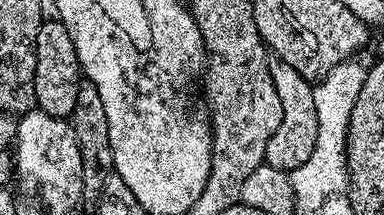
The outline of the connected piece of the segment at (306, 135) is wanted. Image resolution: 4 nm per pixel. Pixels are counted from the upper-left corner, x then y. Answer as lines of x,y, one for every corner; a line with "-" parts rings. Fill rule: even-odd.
272,59
268,66
275,90
278,91
278,99
282,102
282,123
278,123
278,131
274,131
270,143
266,143
264,164
291,174
293,169
302,167
302,163
310,159
310,153
314,151
314,143
318,139
318,115
314,111
313,86
305,77
298,75
290,63

